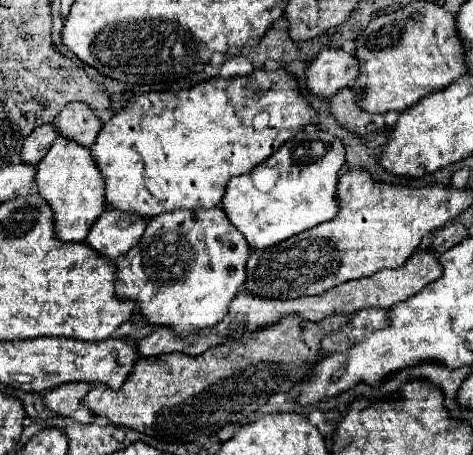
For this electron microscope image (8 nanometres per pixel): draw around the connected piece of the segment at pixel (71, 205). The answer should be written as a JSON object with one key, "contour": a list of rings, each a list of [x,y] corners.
{"contour":[[[57,137],[47,155],[37,165],[37,193],[53,211],[55,237],[63,243],[81,243],[89,233],[89,225],[105,211],[105,181],[91,159],[91,151],[75,141]]]}

